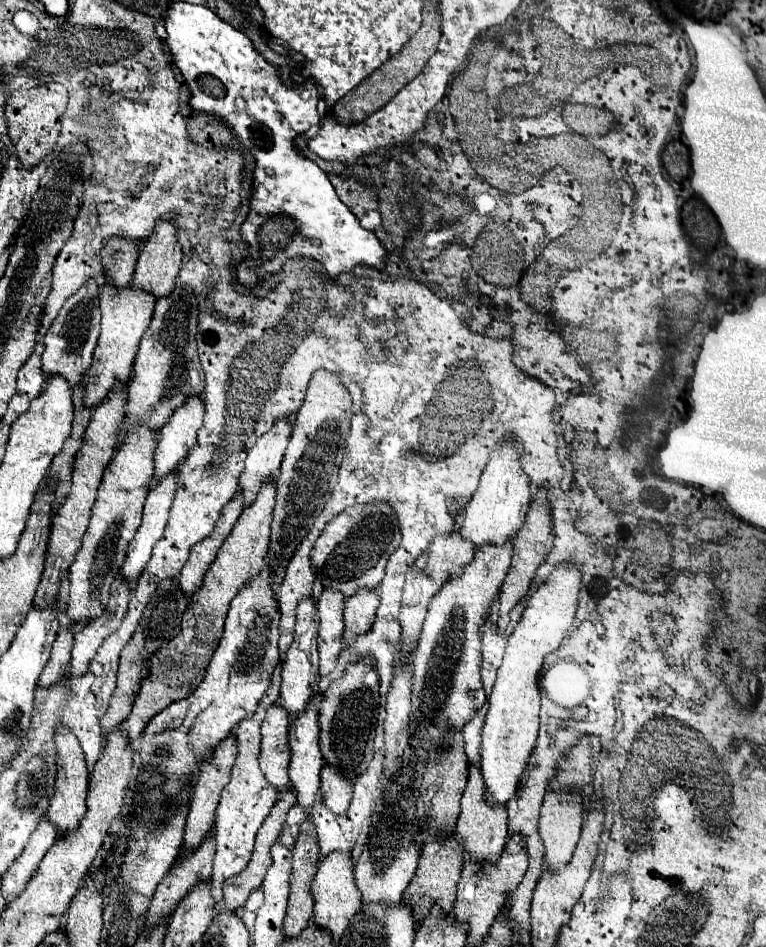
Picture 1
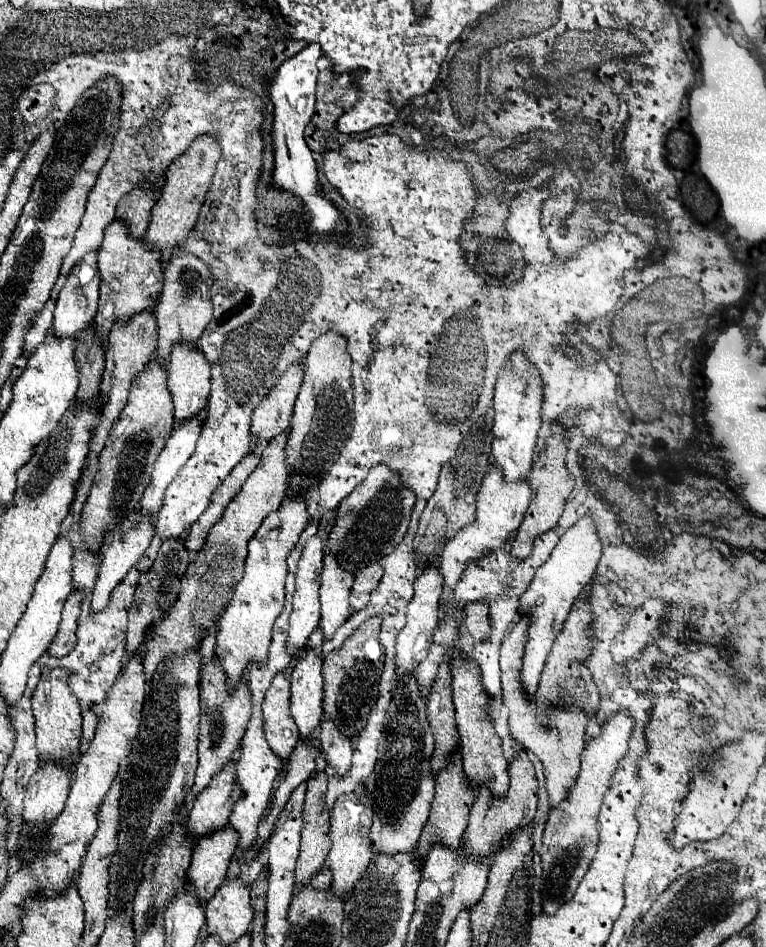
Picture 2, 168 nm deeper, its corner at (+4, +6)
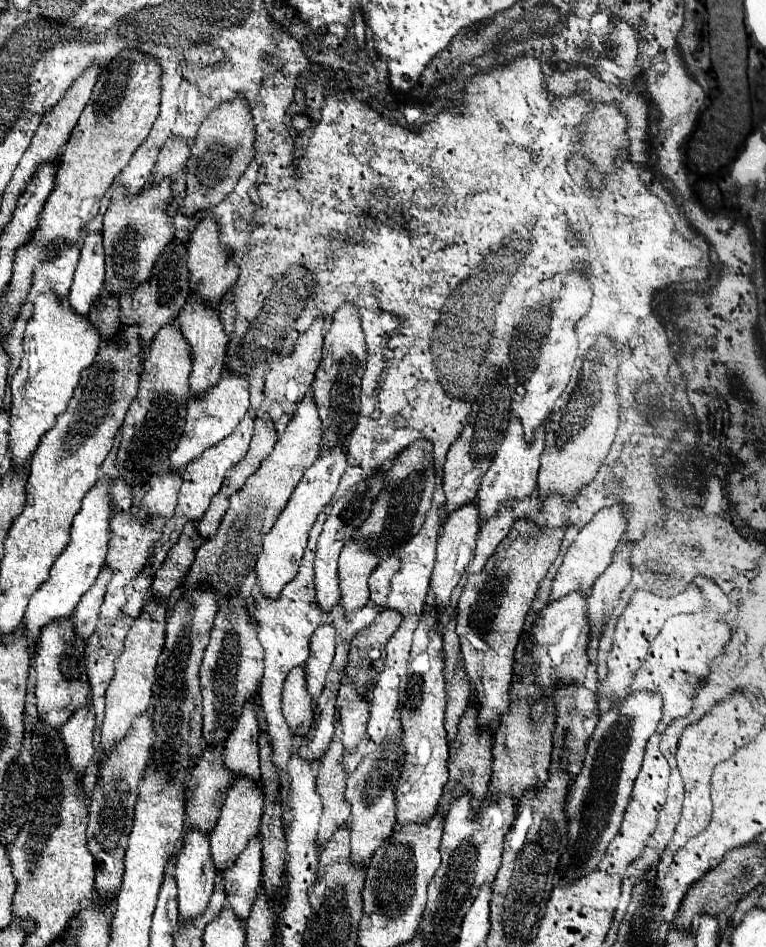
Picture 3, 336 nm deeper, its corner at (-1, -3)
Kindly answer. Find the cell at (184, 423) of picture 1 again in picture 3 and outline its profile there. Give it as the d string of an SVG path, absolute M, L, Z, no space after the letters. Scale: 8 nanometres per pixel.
M189 297L187 303L183 305L183 309L177 317L177 323L181 327L181 335L191 345L189 351L191 351L191 357L193 357L193 369L191 369L191 375L189 375L189 389L191 389L193 397L201 397L201 393L205 393L205 389L211 389L221 379L221 373L223 373L223 367L225 367L225 351L227 351L229 337L221 329L219 311L209 309L205 303L201 303L193 297Z

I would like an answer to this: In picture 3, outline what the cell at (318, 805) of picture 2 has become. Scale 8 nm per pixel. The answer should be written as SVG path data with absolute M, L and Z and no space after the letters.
M337 721L335 735L327 749L327 755L319 763L317 773L317 793L323 803L321 827L317 833L317 847L325 845L329 837L349 821L349 805L345 801L345 771L343 771L343 743L341 743L341 725Z

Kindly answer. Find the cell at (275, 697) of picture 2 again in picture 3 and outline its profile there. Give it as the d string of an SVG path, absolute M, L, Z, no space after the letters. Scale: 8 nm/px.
M305 667L291 669L285 679L283 717L295 737L303 737L313 723L313 701L305 687Z

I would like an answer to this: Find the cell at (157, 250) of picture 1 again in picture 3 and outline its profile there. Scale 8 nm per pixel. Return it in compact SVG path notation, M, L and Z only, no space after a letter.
M227 101L217 111L213 111L199 127L197 139L191 147L191 155L187 161L187 195L183 203L177 207L177 213L193 217L203 209L221 203L235 189L237 179L253 159L253 141L253 121L249 117L245 101Z

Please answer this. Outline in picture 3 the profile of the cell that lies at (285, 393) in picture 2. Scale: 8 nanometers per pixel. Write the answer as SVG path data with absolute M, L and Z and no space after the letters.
M321 317L315 319L313 325L307 329L307 333L297 339L293 353L287 355L281 361L275 361L273 369L269 369L269 373L267 373L263 395L265 395L265 399L269 399L273 403L279 403L283 407L283 413L289 415L289 417L297 411L297 405L303 401L305 393L311 393L311 383L313 383L313 377L315 377L315 369L319 367L319 361L321 361L321 345L323 345L325 329L327 329L325 321Z

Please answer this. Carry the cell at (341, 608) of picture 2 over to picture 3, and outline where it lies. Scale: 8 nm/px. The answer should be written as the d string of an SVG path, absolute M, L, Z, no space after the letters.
M349 539L339 555L339 589L341 589L341 607L345 615L365 607L369 601L367 577L377 565L377 557L367 551L365 545Z

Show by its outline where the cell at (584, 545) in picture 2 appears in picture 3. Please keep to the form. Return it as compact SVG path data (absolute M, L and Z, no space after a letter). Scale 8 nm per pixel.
M619 505L613 507L605 507L601 509L577 535L577 539L571 543L569 551L563 557L563 563L557 571L557 575L553 577L551 583L551 601L557 601L561 597L567 597L573 591L589 591L593 587L593 581L597 579L599 573L603 573L613 557L613 551L617 547L617 543L621 541L623 533L625 533L625 525L627 519L621 513Z

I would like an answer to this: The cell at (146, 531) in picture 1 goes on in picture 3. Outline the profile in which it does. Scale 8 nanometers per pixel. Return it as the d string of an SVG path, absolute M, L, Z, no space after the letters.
M223 375L219 379L219 383L215 387L211 387L201 399L189 399L185 429L183 429L177 449L169 457L169 469L177 469L177 473L181 473L205 449L217 445L221 439L225 439L229 433L233 433L233 429L245 417L247 409L249 409L247 381L243 377L233 377L233 375Z

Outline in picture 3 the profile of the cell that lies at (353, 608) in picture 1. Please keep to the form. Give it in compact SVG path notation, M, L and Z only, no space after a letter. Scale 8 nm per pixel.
M395 557L383 559L369 577L369 591L371 591L371 603L377 607L383 607L389 595L389 581L397 573L399 561Z

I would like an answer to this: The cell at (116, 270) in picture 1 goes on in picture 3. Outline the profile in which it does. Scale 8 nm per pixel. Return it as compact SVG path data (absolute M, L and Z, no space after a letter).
M181 139L167 141L157 157L157 163L151 173L151 183L161 183L163 179L171 179L171 191L173 191L173 201L169 205L169 213L175 215L175 197L185 191L185 163L189 157L189 145Z

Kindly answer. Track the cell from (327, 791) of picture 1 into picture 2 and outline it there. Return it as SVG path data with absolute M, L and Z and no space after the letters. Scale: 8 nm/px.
M322 718L320 724L320 748L324 758L336 772L348 772L352 762L352 740L332 720Z

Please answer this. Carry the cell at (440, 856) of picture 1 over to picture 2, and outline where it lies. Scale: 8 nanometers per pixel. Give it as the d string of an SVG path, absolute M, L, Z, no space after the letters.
M456 750L454 756L448 758L448 766L444 770L440 770L440 774L436 774L436 798L432 802L432 810L430 810L430 818L422 830L422 836L418 840L418 854L426 854L428 850L432 850L432 844L436 844L436 840L444 840L444 844L460 844L462 834L466 832L466 824L468 824L468 812L470 806L476 800L476 792L470 786L470 780L466 778L464 770L462 770L462 754L460 750Z

